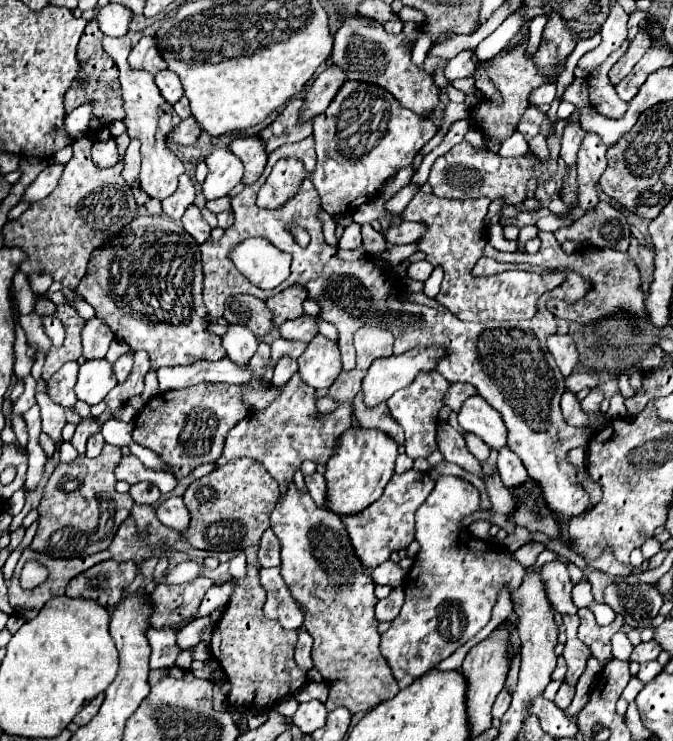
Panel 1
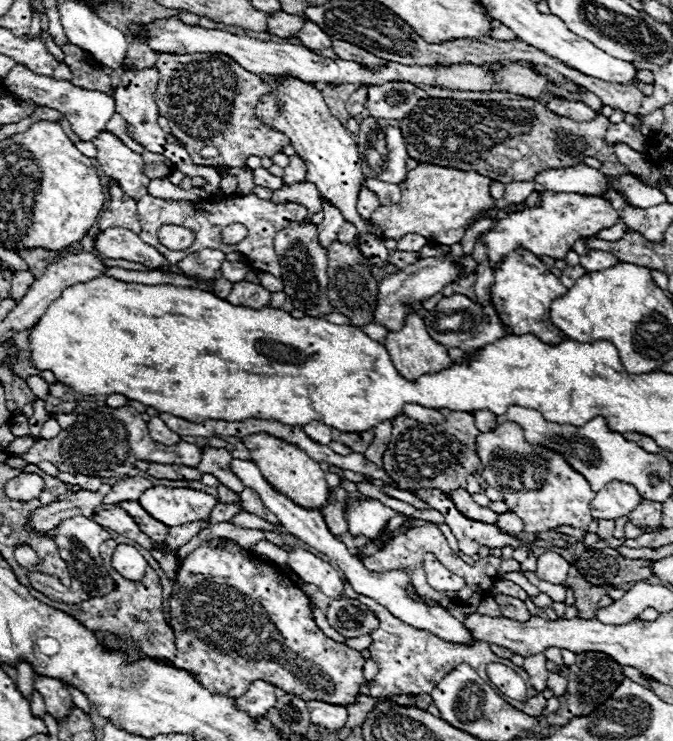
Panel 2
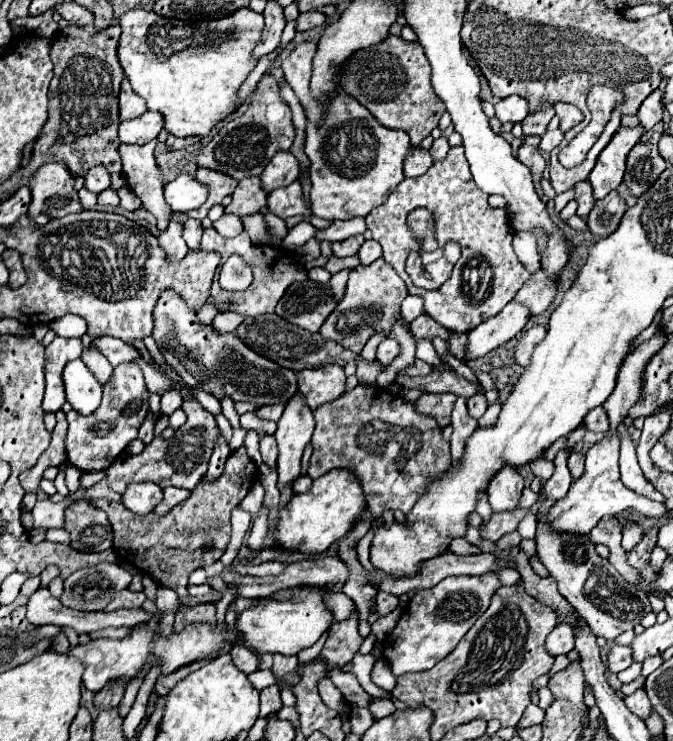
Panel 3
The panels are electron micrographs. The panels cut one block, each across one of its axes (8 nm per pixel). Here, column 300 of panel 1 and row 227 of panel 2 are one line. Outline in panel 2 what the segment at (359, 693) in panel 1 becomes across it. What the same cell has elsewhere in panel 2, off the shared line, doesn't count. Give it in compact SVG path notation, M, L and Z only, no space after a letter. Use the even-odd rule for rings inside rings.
M544 190L540 192L540 198L542 198L540 206L514 212L484 234L484 242L488 246L492 268L506 256L506 252L518 246L534 252L536 256L564 258L576 240L590 238L598 234L602 228L610 228L620 220L618 210L614 210L610 200L606 200L604 196L564 194L564 192L556 194L552 190Z

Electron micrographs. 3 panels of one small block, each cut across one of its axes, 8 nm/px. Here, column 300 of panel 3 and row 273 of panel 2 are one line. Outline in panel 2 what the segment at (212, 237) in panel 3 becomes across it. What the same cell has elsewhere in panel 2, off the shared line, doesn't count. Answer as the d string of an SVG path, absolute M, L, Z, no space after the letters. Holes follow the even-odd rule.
M254 192L246 194L246 196L224 196L222 200L202 200L202 202L166 202L166 200L160 200L160 198L154 198L150 194L142 196L138 200L138 220L140 220L140 226L142 226L142 232L138 234L146 244L154 246L170 264L178 264L182 258L186 258L190 252L198 252L202 248L214 248L214 250L222 250L224 254L228 252L242 252L246 262L260 270L260 272L268 272L268 274L274 274L280 278L280 262L278 262L278 256L274 252L274 236L278 234L278 230L290 226L294 220L304 220L308 216L308 210L302 206L302 204L296 204L296 202L282 202L282 204L276 204L276 202L270 202L270 200L260 200ZM162 224L178 224L178 226L184 226L184 228L190 228L194 230L194 244L190 246L190 250L168 250L160 244L158 240L158 230ZM230 224L244 224L248 228L248 236L234 248L230 244L224 244L220 234L226 226Z

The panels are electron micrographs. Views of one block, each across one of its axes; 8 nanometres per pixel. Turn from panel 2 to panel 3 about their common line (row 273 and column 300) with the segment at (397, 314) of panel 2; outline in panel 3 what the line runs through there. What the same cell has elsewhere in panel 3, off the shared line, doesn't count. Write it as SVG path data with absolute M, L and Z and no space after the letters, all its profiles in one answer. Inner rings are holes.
M296 394L296 398L288 400L282 418L278 420L278 430L274 432L278 442L278 490L292 488L294 480L300 476L300 458L306 444L312 438L314 416L308 410L306 402Z

